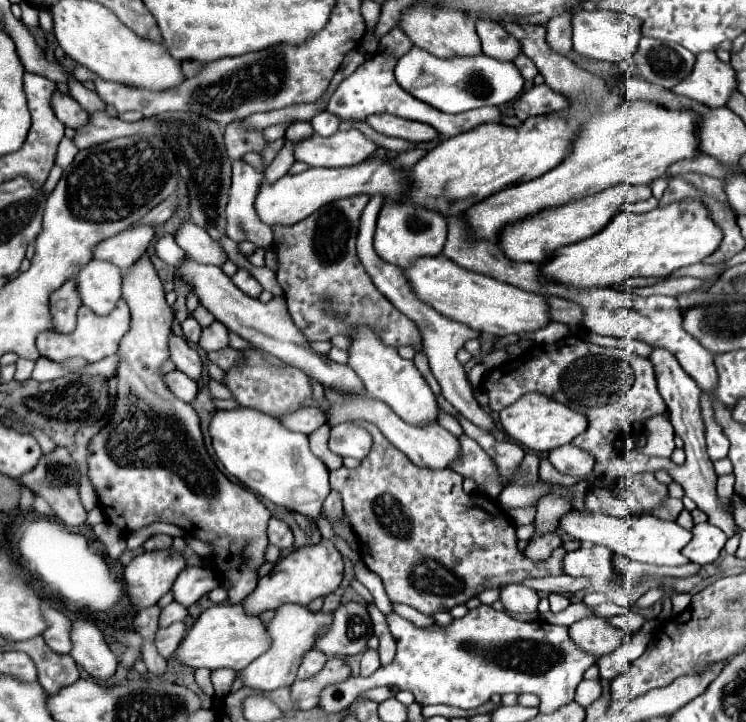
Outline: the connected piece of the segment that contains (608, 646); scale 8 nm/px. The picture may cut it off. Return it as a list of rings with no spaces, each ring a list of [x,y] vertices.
[[[591,616],[569,626],[569,638],[573,640],[573,644],[595,658],[601,658],[621,648],[625,636],[627,634],[623,630],[609,626],[601,616]]]

